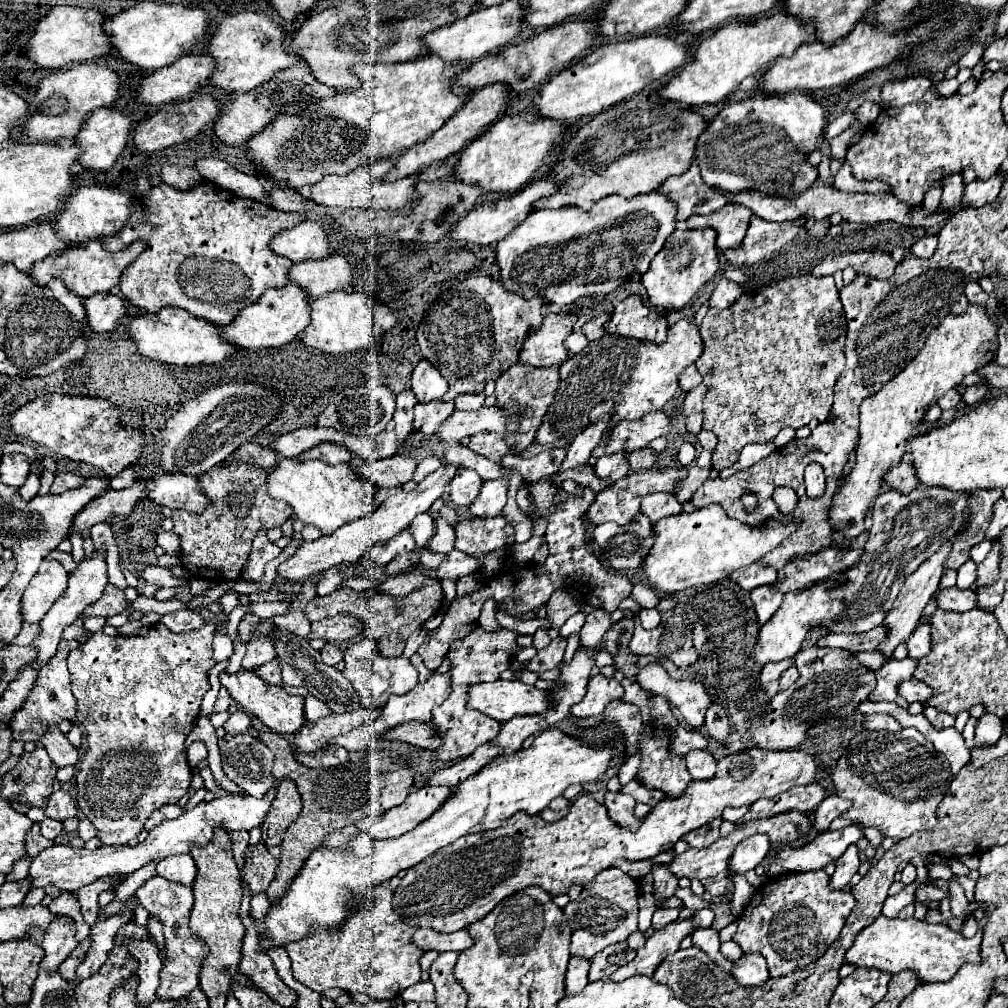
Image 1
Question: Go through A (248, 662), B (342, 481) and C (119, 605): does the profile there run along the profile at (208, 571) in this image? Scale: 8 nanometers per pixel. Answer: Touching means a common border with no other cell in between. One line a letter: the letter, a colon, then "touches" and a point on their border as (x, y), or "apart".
A: apart
B: touches (277, 498)
C: apart

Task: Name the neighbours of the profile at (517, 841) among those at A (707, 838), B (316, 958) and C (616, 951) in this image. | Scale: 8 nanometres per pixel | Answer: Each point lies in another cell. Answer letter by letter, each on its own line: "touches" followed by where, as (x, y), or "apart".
A: touches (701, 826)
B: touches (399, 916)
C: apart

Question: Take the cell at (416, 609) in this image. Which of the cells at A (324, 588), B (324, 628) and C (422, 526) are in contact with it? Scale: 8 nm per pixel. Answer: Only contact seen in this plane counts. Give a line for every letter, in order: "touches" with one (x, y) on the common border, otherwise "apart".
A: touches (327, 594)
B: touches (351, 615)
C: apart

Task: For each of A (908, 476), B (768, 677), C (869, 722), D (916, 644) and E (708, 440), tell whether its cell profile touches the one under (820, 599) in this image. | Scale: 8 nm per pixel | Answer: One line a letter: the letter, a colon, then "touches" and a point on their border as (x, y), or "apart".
A: touches (900, 491)
B: touches (779, 660)
C: apart
D: apart
E: apart

